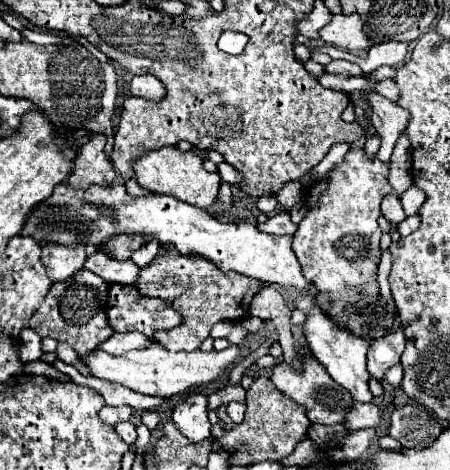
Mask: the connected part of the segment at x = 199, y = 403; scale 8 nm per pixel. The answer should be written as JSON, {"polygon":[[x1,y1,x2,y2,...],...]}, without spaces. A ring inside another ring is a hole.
{"polygon":[[193,393,173,409,173,421,177,429,193,443,211,435,211,423,207,417,207,395]]}

